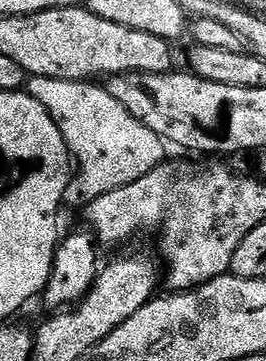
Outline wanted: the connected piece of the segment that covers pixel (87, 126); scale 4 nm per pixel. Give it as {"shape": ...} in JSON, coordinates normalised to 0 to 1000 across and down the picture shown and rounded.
{"shape":[[[139,213],[102,241],[105,260],[199,313],[282,410],[289,443],[267,496],[267,540],[308,557],[365,551],[417,524],[568,479],[568,468],[624,438],[624,388],[556,341],[489,313],[421,249],[395,244],[391,252],[357,233],[350,224]]]}

